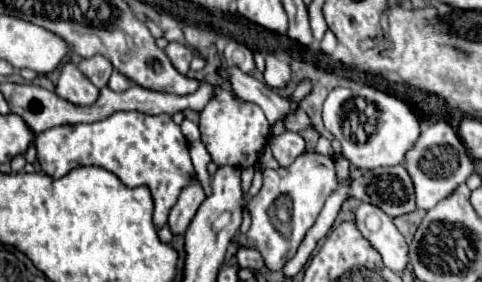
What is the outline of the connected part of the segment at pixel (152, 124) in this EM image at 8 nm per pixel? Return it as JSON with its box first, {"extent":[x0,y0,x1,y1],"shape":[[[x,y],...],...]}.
{"extent":[35,113,193,227],"shape":[[[117,113],[97,123],[51,127],[37,137],[35,147],[43,173],[53,179],[67,175],[75,167],[95,165],[115,173],[127,187],[147,185],[155,201],[157,227],[163,227],[167,223],[169,211],[175,205],[181,187],[185,187],[185,183],[189,183],[193,175],[187,139],[183,137],[179,125],[173,123],[171,115],[151,117],[137,113]]]}

